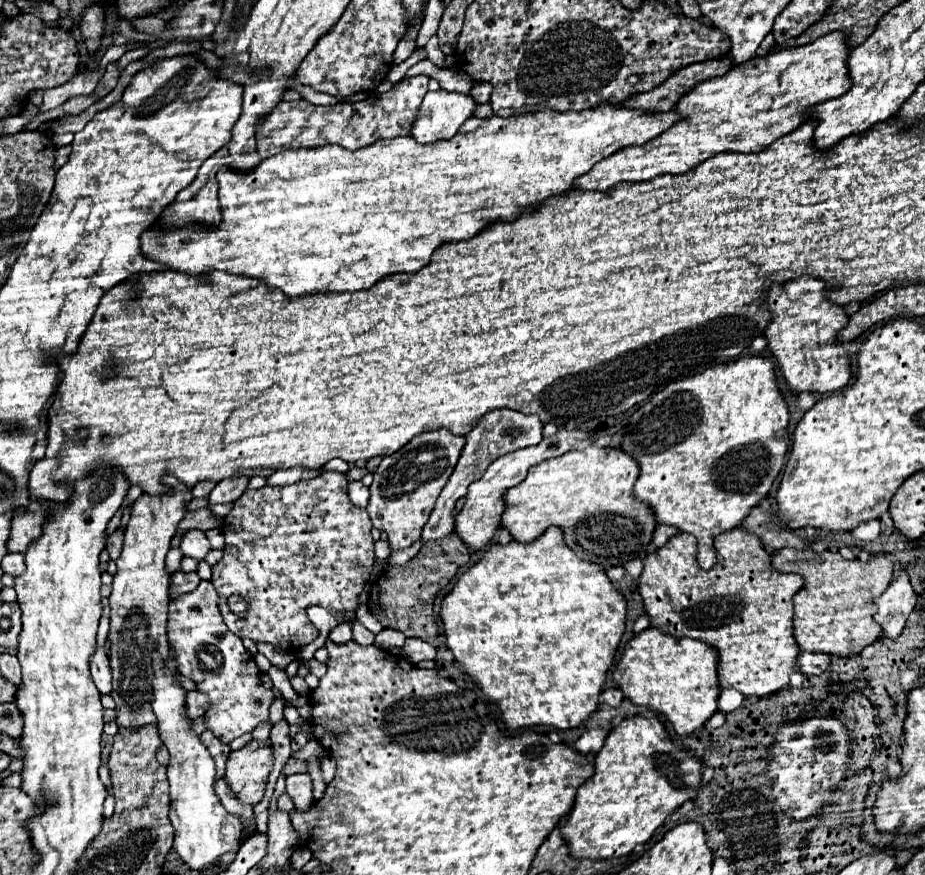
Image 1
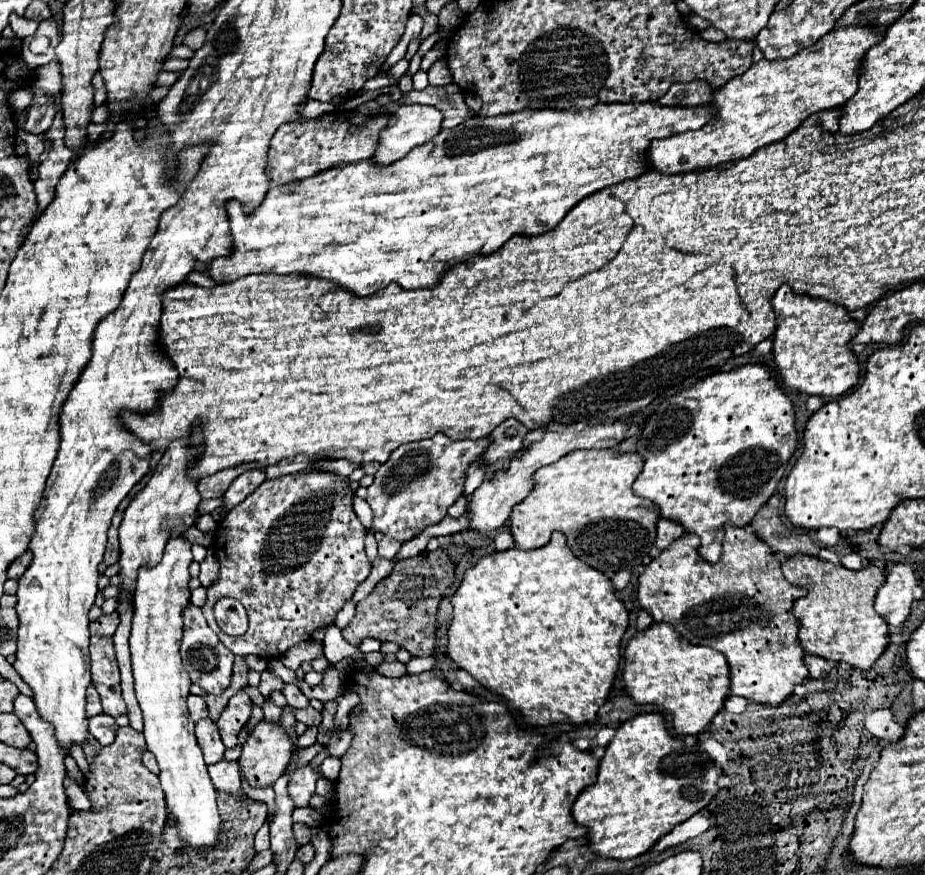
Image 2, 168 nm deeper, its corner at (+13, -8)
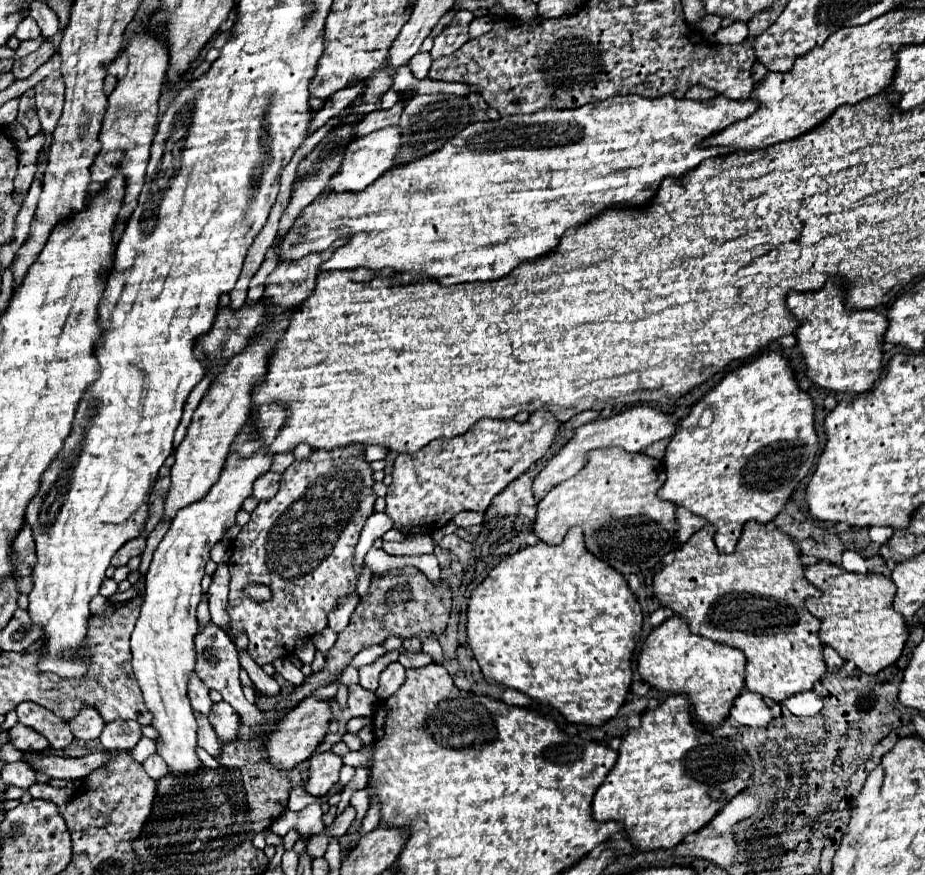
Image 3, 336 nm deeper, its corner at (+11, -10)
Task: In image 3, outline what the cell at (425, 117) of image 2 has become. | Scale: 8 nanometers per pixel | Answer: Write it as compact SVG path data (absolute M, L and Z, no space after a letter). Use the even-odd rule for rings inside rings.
M391 125L391 127L379 129L379 131L373 131L365 137L353 139L349 143L349 149L345 151L345 161L341 163L341 171L337 173L337 177L333 177L333 181L329 181L329 185L325 187L323 193L329 193L329 191L363 191L377 177L381 177L381 173L385 173L393 167L399 151L401 151L401 127L399 125Z

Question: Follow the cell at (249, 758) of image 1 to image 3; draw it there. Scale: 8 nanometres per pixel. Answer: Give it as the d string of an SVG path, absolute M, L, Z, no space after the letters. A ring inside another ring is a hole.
M309 695L307 699L301 701L301 705L295 705L289 713L285 713L277 723L275 731L267 735L265 741L265 751L267 751L267 761L283 771L289 771L297 767L301 761L309 759L313 755L313 749L323 741L327 735L327 723L333 719L331 709L327 701L315 699L315 695Z

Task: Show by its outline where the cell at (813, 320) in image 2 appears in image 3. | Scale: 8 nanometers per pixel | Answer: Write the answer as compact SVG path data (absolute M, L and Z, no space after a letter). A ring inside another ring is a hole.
M831 279L825 287L811 293L791 291L787 295L787 309L799 321L795 337L805 363L805 375L825 391L865 393L881 373L885 315L875 311L847 311L843 307L845 289L839 279Z

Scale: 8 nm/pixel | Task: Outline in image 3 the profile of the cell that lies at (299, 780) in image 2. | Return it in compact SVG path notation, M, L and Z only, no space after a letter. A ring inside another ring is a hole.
M331 751L313 755L309 767L309 779L305 783L306 791L314 797L324 796L331 789L331 785L339 781L341 765L343 765L341 757L333 755Z

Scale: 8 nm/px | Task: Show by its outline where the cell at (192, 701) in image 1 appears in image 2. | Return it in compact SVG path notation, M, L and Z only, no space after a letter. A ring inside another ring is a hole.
M189 695L187 705L189 705L189 713L191 713L193 721L199 721L199 719L203 719L203 717L207 717L207 715L209 715L205 699L203 699L203 697L199 697L199 695Z

